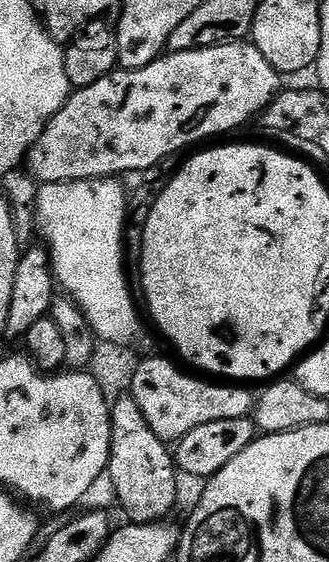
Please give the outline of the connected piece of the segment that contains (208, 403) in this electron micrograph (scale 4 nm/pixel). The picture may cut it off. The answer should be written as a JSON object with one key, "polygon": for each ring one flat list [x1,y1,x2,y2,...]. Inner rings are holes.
{"polygon":[[149,357,145,362,142,360,133,372,131,396,139,405,140,411,143,411,151,430,163,442,176,443,183,435,187,435,187,431,203,427,203,423,215,423,219,419,239,419,252,414,255,397,245,390,248,388,237,383,214,383,189,373,176,369,165,357]]}

